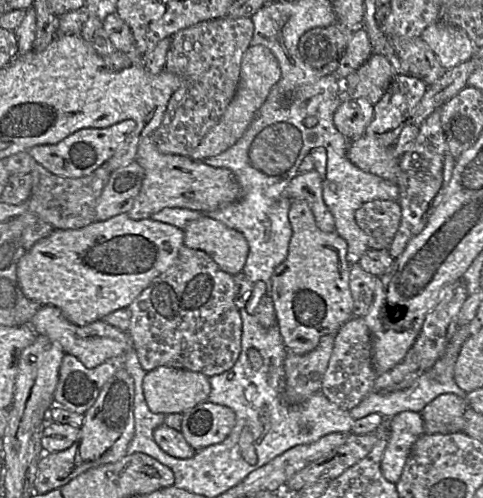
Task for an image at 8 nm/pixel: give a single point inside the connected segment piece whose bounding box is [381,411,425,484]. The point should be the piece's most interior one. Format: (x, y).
(405, 428)

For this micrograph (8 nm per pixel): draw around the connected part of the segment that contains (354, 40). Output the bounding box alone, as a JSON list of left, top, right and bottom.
[336,28,373,81]

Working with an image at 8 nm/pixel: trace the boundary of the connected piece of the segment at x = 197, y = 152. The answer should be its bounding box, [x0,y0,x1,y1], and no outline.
[192,45,280,160]

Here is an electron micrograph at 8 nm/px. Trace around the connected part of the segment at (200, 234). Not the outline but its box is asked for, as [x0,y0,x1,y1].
[183,216,249,276]

